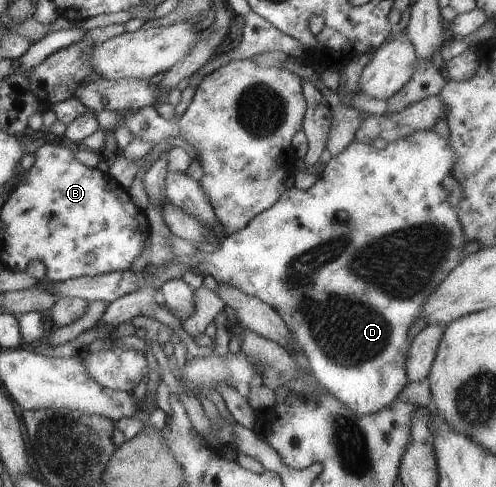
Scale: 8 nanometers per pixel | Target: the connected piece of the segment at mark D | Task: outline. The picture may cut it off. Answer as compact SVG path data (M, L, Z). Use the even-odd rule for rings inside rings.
M417 130L413 132L411 135L405 137L405 139L394 141L393 143L388 143L388 145L382 149L378 150L374 147L366 147L359 142L351 142L346 148L341 150L341 153L338 153L335 156L331 156L329 162L326 163L325 169L317 178L317 181L307 190L300 190L293 186L292 188L287 188L282 194L281 197L277 200L277 203L274 203L270 208L267 208L265 211L258 213L251 221L245 226L242 227L239 231L229 233L227 237L223 241L221 241L220 246L217 248L215 252L202 252L201 250L197 250L191 255L176 255L171 261L170 264L166 266L149 266L148 268L141 269L141 271L132 271L130 269L112 271L106 274L96 275L93 277L89 276L81 276L80 278L69 278L66 280L60 281L45 281L44 288L49 290L55 297L56 301L62 297L75 297L81 298L84 300L95 301L95 300L103 300L110 304L112 301L119 299L121 296L126 296L131 292L137 291L141 286L145 286L146 284L151 284L154 282L159 289L161 289L164 283L167 283L169 280L181 280L182 277L187 272L195 272L201 275L208 275L214 277L218 282L222 282L223 284L229 284L230 286L239 288L243 293L250 295L251 297L256 297L263 301L263 303L267 303L268 306L271 306L280 316L281 319L285 320L287 327L290 329L292 336L295 338L295 341L300 345L301 351L307 356L308 359L308 367L311 371L316 375L318 382L323 384L324 389L329 392L331 395L334 395L345 407L348 407L351 411L354 411L356 414L366 416L377 413L378 411L384 410L386 407L389 407L393 400L397 398L397 395L403 391L403 388L407 385L408 379L406 378L406 369L405 369L405 360L406 360L406 351L408 350L409 343L407 342L407 333L409 327L411 327L412 323L418 317L418 311L421 309L422 303L431 295L431 292L434 289L437 289L437 286L445 279L445 276L458 264L461 263L461 260L465 257L463 254L463 248L467 244L466 239L463 237L463 230L461 227L461 222L457 217L457 204L461 201L462 187L460 183L455 179L453 175L452 169L454 164L455 154L452 146L450 145L450 141L443 137L440 137L433 130Z

